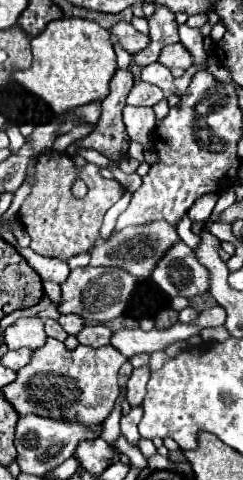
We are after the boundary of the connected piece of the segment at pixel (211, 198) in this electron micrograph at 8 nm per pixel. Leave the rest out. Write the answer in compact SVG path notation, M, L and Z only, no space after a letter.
M205 194L203 198L199 198L199 200L193 204L193 208L189 210L191 220L193 220L193 222L197 222L197 220L199 220L199 222L205 222L205 220L209 220L209 216L211 216L217 200L219 200L219 194Z

